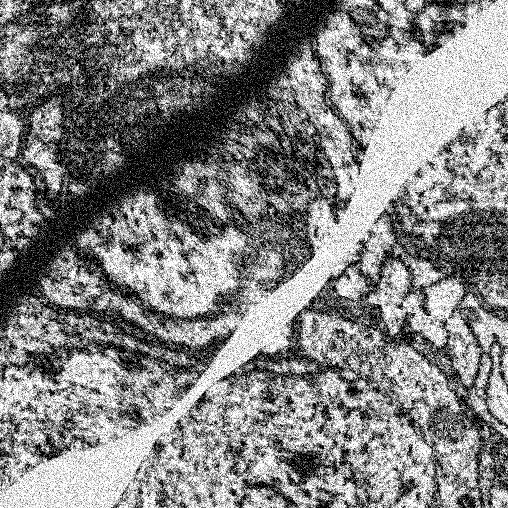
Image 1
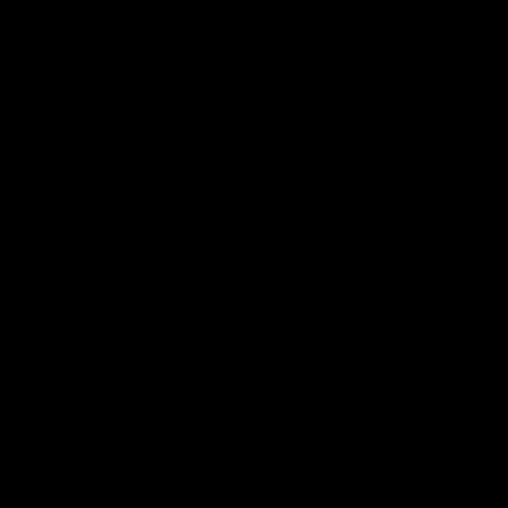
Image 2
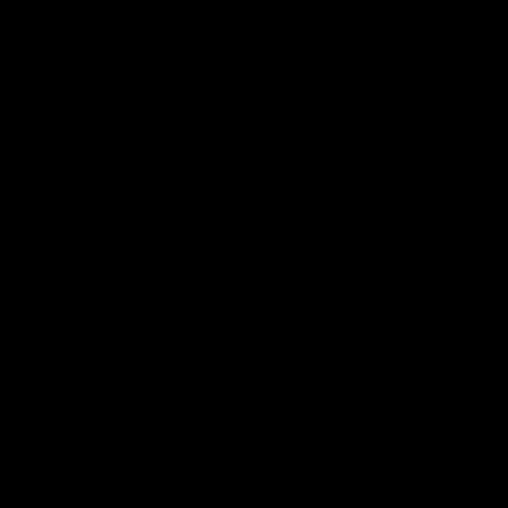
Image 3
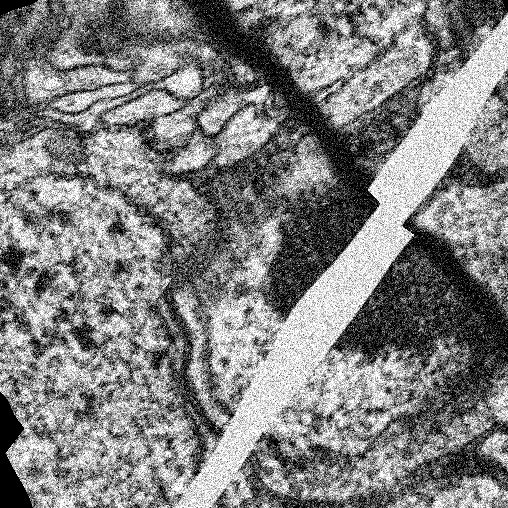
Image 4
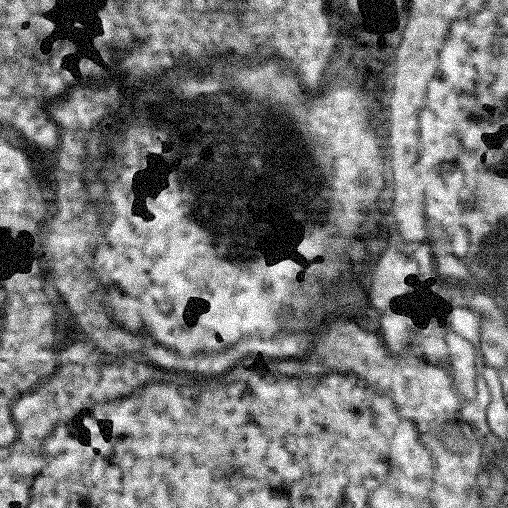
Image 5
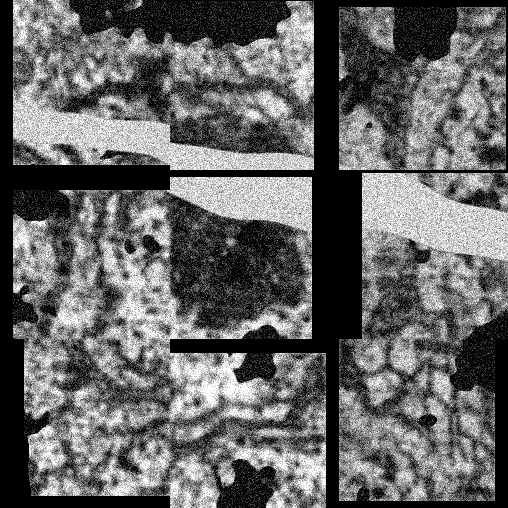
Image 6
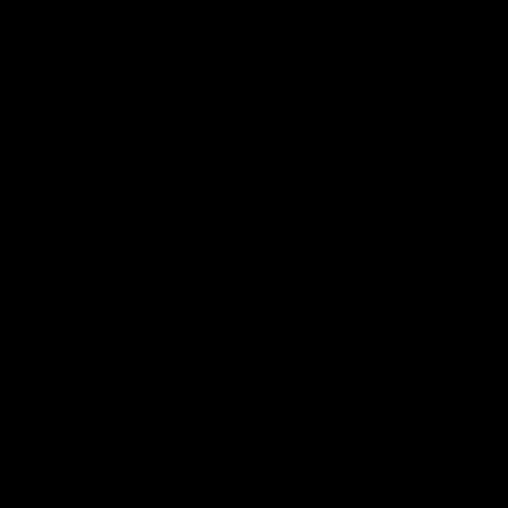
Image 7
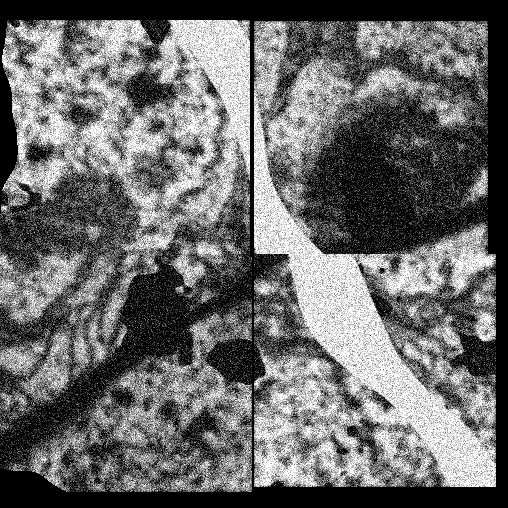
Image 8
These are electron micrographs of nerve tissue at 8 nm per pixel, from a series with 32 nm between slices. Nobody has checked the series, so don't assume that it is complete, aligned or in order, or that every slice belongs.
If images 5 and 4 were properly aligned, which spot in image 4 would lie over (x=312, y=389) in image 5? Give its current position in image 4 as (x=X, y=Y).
(x=160, y=262)

